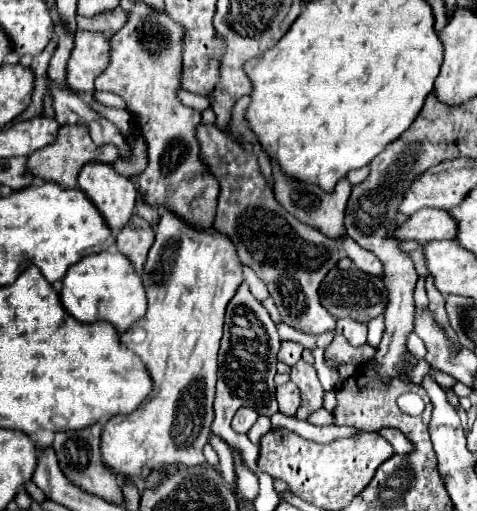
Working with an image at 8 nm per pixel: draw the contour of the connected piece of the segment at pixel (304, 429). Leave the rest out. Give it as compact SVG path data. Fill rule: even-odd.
M276 412L272 418L272 426L282 426L282 428L288 428L290 432L296 432L300 434L302 438L306 440L312 440L312 442L318 442L318 444L330 444L334 442L336 438L348 438L352 434L358 434L360 430L356 428L336 428L336 426L314 426L314 424L308 424L306 420L298 420L298 418L288 418L284 416L282 412Z

